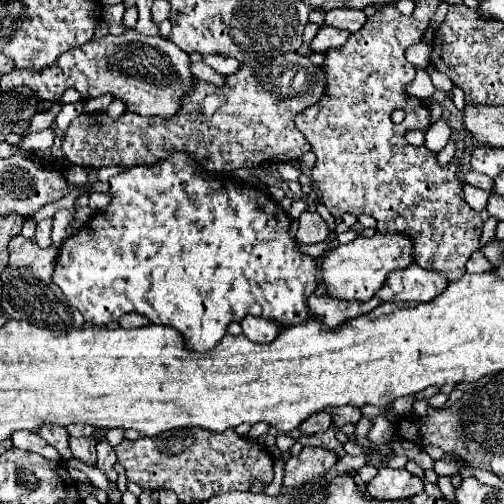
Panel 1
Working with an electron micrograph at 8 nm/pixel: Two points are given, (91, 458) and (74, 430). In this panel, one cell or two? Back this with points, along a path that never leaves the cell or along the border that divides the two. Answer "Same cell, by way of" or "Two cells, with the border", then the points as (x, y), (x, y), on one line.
Two cells, with the border (70, 437), (85, 439), (96, 436)

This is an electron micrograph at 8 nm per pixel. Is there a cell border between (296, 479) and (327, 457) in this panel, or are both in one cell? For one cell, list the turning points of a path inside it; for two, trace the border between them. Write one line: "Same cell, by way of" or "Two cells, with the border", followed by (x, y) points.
Same cell, by way of (314, 458)

